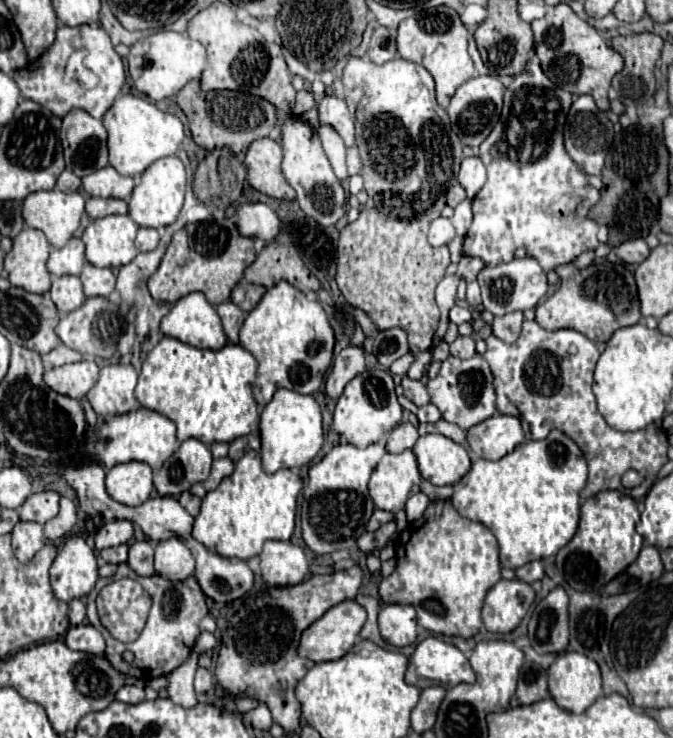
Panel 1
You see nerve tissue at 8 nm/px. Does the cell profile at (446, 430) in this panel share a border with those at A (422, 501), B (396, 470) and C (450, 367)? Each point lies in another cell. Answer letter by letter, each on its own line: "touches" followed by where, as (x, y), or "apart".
A: apart
B: apart
C: touches (454, 424)

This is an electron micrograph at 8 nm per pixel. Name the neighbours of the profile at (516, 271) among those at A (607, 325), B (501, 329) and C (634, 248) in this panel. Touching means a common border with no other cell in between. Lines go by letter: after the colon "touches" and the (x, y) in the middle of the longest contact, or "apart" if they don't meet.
A: touches (541, 300)
B: touches (509, 312)
C: apart

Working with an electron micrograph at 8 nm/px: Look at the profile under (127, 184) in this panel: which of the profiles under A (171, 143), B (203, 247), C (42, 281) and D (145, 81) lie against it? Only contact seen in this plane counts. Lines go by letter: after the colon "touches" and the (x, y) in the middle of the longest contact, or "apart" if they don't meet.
A: touches (119, 172)
B: apart
C: apart
D: apart

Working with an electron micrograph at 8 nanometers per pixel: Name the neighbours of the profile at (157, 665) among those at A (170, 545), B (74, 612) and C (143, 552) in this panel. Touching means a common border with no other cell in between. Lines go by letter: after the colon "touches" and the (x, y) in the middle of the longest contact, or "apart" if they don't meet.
A: touches (172, 580)
B: touches (86, 609)
C: touches (137, 572)

